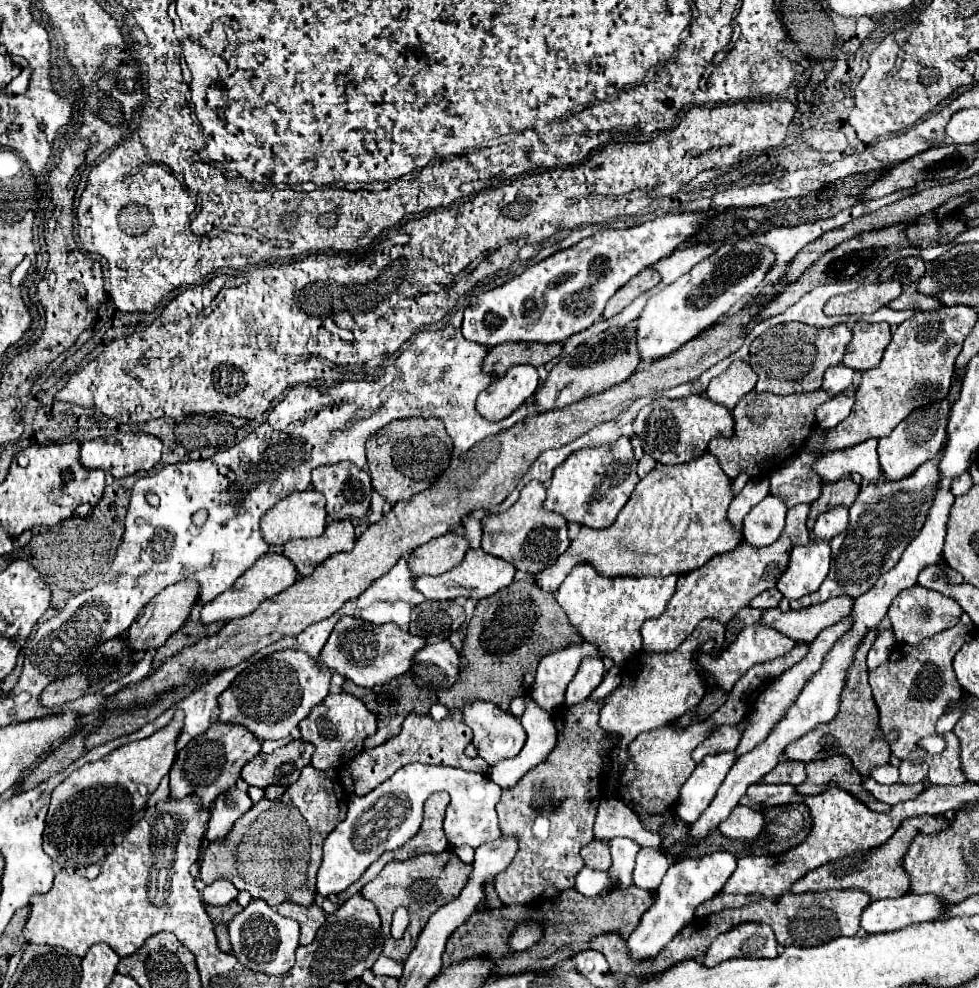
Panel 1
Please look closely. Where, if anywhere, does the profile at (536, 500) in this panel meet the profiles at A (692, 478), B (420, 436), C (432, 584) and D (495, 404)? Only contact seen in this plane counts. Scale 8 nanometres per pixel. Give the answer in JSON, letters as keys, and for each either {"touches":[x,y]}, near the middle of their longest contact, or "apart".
{"A":{"touches":[554,561]},"B":"apart","C":{"touches":[498,558]},"D":"apart"}

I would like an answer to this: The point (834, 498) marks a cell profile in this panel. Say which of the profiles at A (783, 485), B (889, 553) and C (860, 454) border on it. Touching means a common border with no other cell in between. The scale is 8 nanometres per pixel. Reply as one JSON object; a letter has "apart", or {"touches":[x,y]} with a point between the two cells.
{"A":{"touches":[820,494]},"B":{"touches":[854,499]},"C":{"touches":[837,480]}}

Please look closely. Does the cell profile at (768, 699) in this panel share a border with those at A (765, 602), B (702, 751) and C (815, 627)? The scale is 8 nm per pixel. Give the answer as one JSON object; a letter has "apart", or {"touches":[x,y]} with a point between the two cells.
{"A":"apart","B":{"touches":[739,740]},"C":{"touches":[827,628]}}

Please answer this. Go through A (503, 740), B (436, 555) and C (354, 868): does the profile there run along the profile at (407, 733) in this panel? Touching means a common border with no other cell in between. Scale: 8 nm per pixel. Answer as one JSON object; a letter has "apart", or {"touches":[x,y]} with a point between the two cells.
{"A":{"touches":[470,730]},"B":"apart","C":{"touches":[420,762]}}

